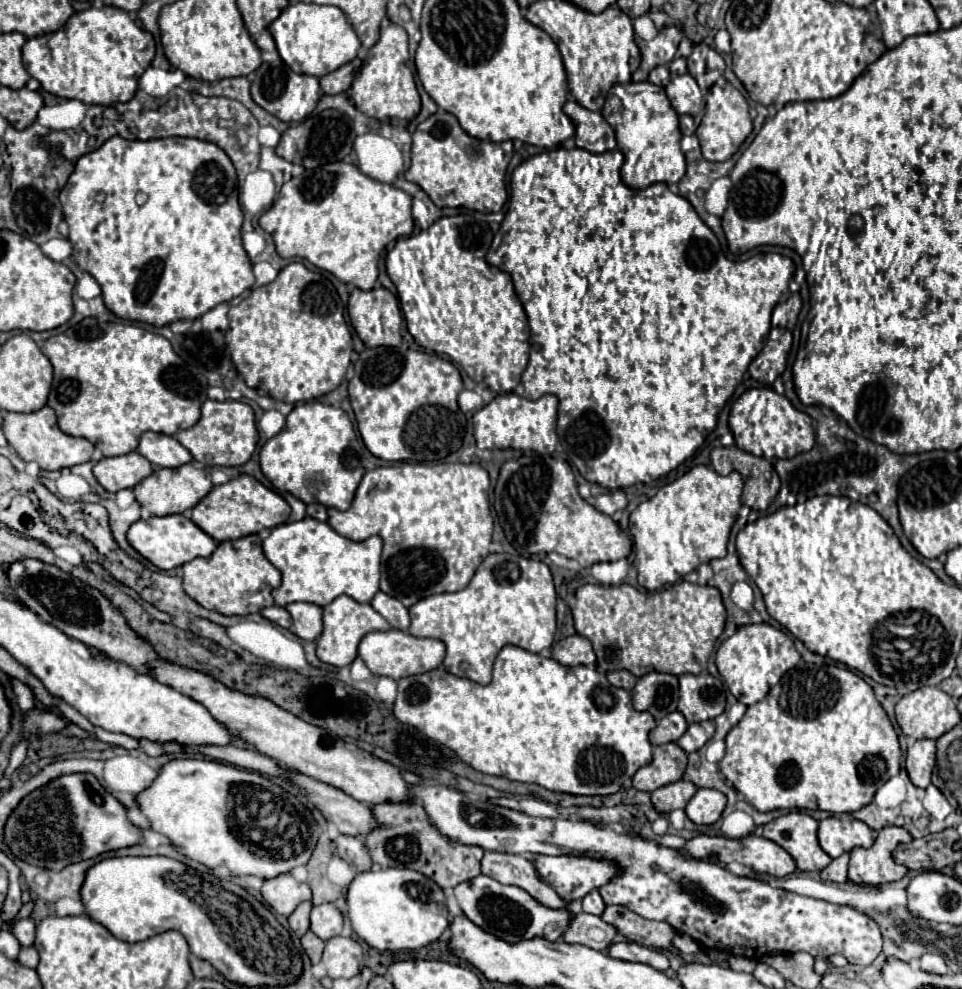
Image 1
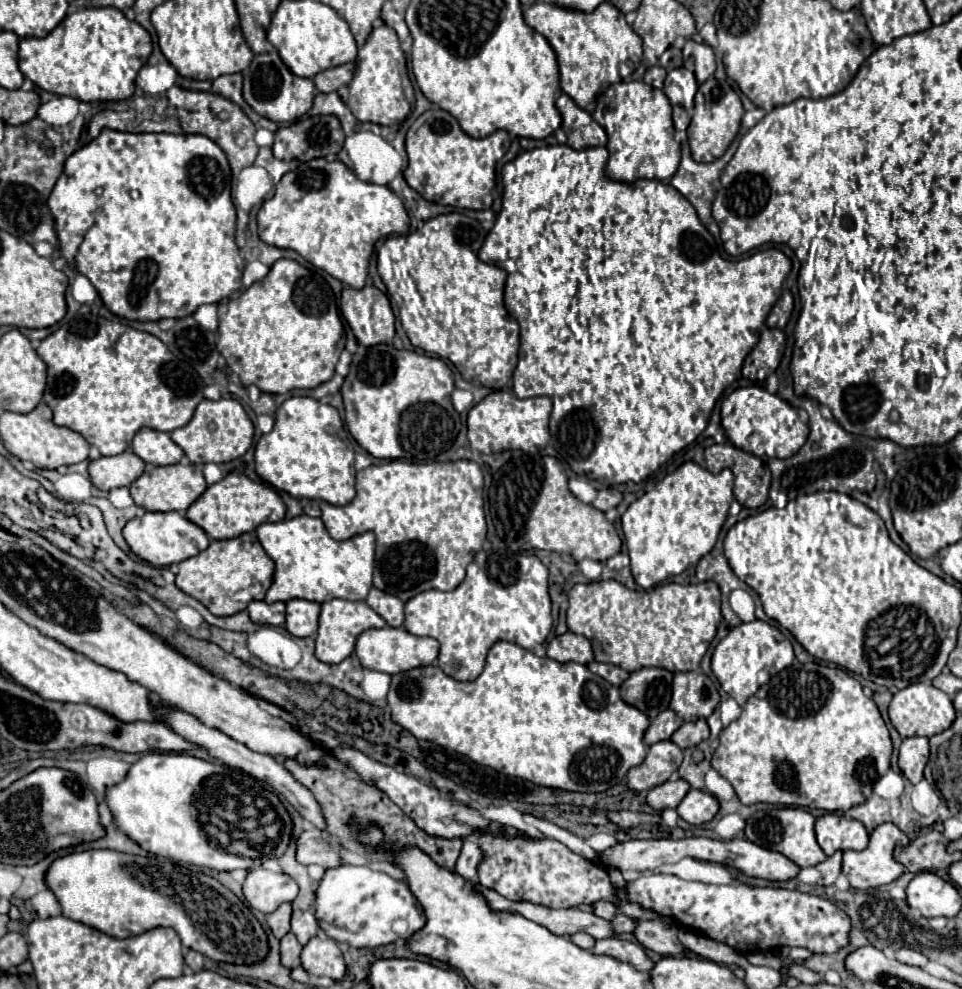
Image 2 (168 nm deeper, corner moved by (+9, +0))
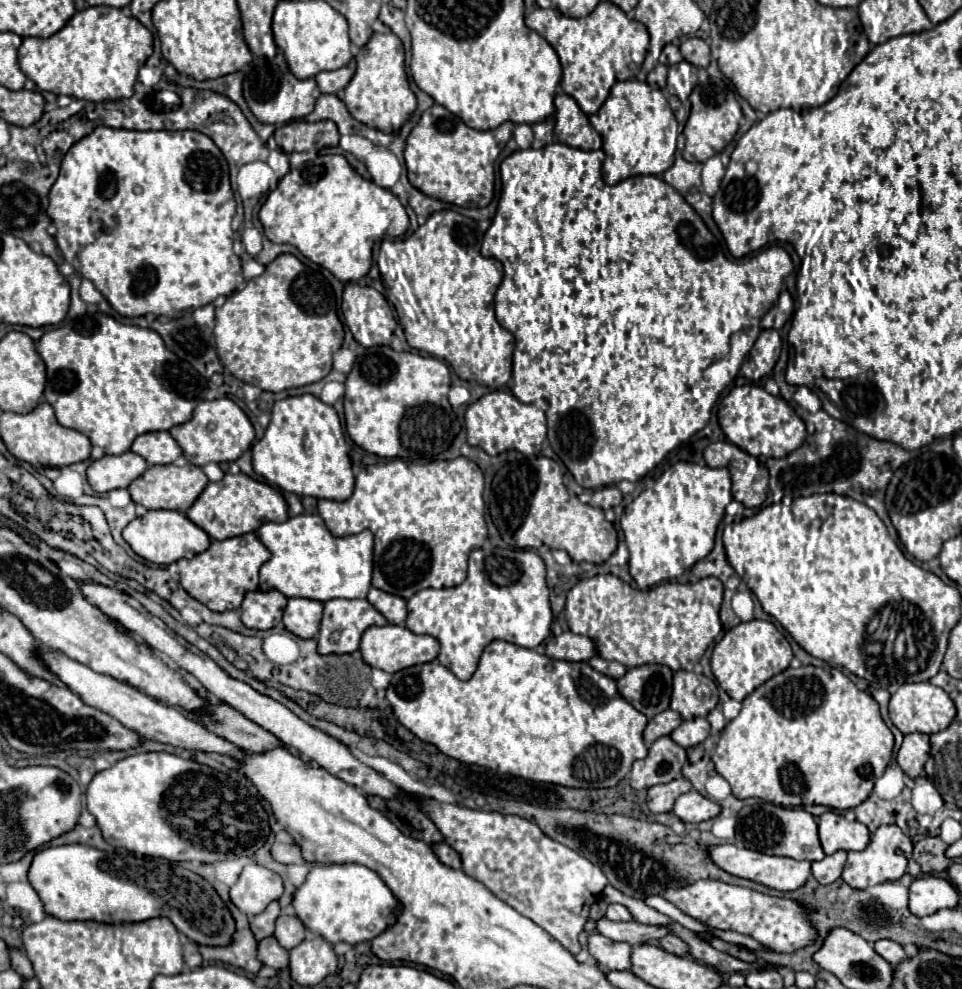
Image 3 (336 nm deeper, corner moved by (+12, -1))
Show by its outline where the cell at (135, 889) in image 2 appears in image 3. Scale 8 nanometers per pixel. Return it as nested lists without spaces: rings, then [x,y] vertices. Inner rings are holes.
[[[62,845],[48,847],[36,853],[28,879],[36,893],[40,895],[44,909],[48,915],[58,917],[62,921],[98,921],[98,923],[140,923],[154,917],[168,917],[174,927],[184,933],[196,945],[208,947],[226,947],[234,941],[236,921],[228,909],[228,905],[220,899],[216,889],[200,875],[178,867],[172,867],[166,859],[144,857],[128,851],[108,853],[94,849],[90,845]]]

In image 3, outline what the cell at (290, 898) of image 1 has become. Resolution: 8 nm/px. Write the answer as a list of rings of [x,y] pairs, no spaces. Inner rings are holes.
[[[250,863],[242,869],[238,881],[230,889],[232,903],[248,917],[258,915],[268,903],[278,901],[284,893],[282,877],[262,865]]]

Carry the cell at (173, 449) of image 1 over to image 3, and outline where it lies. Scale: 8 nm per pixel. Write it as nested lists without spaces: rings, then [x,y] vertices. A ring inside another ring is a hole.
[[[168,431],[144,433],[136,437],[132,443],[132,451],[144,457],[148,465],[168,465],[182,455],[182,449]]]

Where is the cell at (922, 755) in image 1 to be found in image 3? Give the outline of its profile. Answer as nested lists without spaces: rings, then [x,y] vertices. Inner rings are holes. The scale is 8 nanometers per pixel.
[[[910,733],[904,735],[904,743],[896,755],[896,761],[910,779],[916,779],[924,773],[924,763],[928,761],[928,755],[930,755],[928,735]]]

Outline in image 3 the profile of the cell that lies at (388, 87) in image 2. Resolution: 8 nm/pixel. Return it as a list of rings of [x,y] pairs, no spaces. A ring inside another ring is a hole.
[[[390,31],[374,33],[370,41],[364,47],[360,47],[356,63],[356,73],[348,83],[344,95],[344,103],[350,115],[368,127],[380,129],[384,133],[398,133],[416,109],[416,95],[412,93],[408,85],[408,75],[404,71],[402,41]]]

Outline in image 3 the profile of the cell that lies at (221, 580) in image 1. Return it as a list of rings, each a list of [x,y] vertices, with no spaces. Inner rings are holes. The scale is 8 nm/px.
[[[246,533],[224,541],[212,541],[212,545],[204,553],[192,559],[178,561],[180,585],[194,599],[204,603],[210,611],[220,611],[220,613],[232,611],[240,607],[248,591],[258,589],[258,571],[268,559],[270,559],[270,551],[260,543],[256,533]]]

